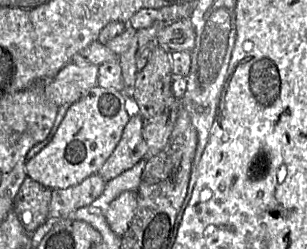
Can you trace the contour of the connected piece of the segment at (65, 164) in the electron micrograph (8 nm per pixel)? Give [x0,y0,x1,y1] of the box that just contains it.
[25,86,130,189]

